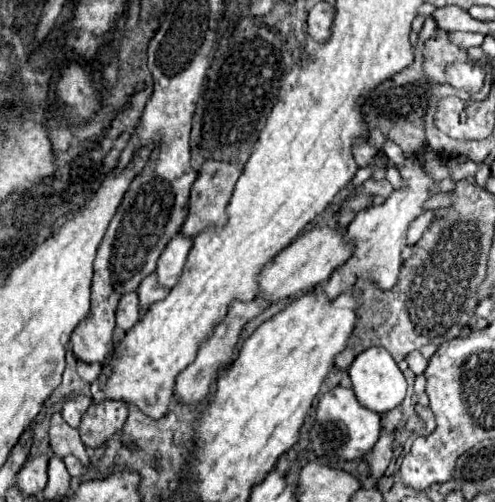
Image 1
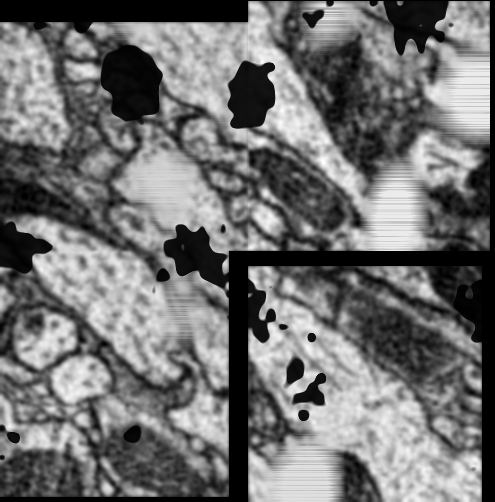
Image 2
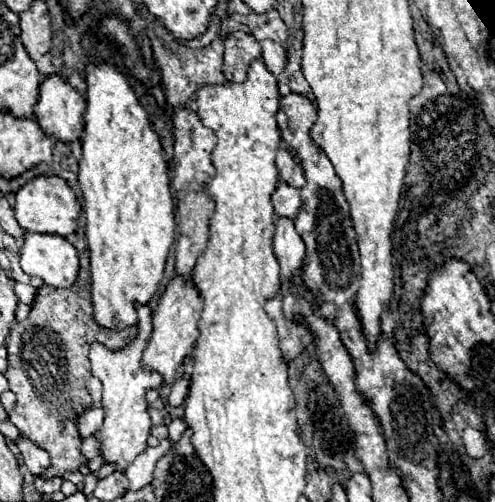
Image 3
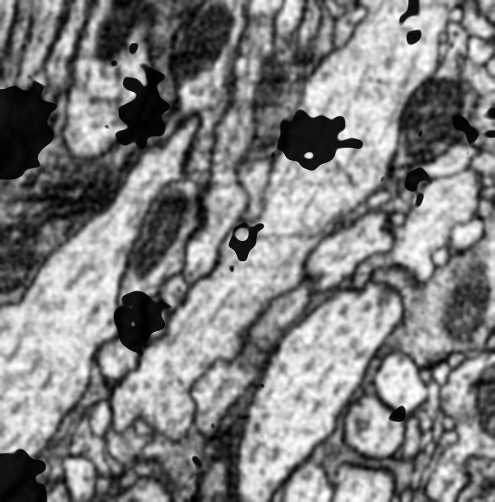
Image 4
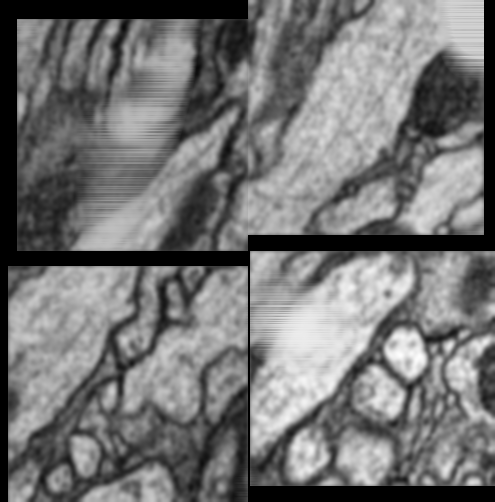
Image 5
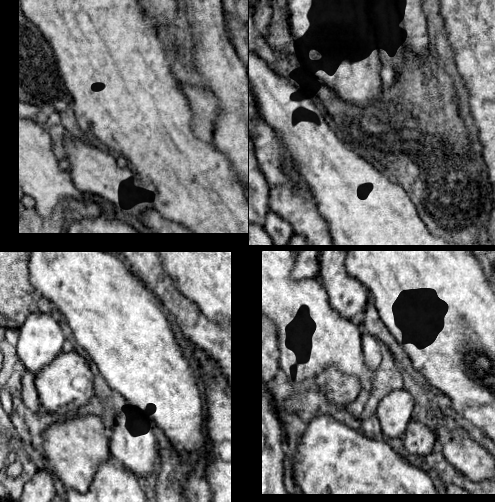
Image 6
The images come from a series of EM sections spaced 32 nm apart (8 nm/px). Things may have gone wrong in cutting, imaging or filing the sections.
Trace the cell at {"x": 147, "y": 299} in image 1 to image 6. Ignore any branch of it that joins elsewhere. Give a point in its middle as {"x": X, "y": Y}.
{"x": 279, "y": 230}

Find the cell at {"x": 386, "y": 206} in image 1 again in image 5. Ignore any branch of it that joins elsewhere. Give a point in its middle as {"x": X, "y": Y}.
{"x": 453, "y": 177}

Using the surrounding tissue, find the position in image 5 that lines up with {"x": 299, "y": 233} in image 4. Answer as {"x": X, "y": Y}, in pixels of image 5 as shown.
{"x": 303, "y": 196}

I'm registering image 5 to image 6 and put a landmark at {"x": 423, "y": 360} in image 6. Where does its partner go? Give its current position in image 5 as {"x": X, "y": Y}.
{"x": 57, "y": 402}

